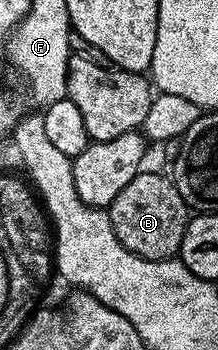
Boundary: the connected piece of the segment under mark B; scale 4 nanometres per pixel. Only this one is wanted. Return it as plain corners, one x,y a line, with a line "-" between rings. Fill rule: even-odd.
149,170
139,172
128,186
124,186
124,190
120,190
120,194
116,194
108,211
118,241
146,262
168,260
179,255
184,230
192,215
173,179

